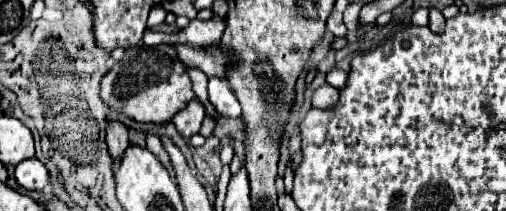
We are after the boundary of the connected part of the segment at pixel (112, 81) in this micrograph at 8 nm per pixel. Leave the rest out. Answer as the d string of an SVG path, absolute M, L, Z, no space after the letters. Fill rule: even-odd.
M138 45L126 49L124 57L102 77L100 99L106 101L110 109L122 111L138 123L162 125L170 121L190 99L194 99L194 91L186 67L180 63L170 45Z

